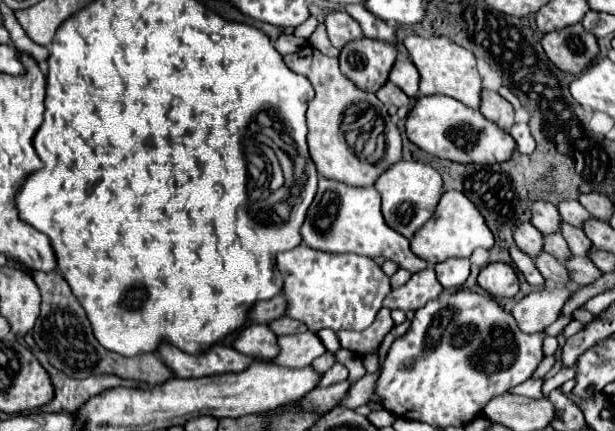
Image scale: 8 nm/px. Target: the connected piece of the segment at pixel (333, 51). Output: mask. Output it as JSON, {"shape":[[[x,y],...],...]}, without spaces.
{"shape":[[[319,24],[319,26],[315,28],[315,32],[309,36],[307,42],[309,42],[313,48],[317,48],[319,52],[323,52],[325,56],[337,56],[337,54],[339,54],[339,50],[337,50],[335,46],[331,46],[331,42],[327,40],[327,32],[325,32],[323,24]]]}

